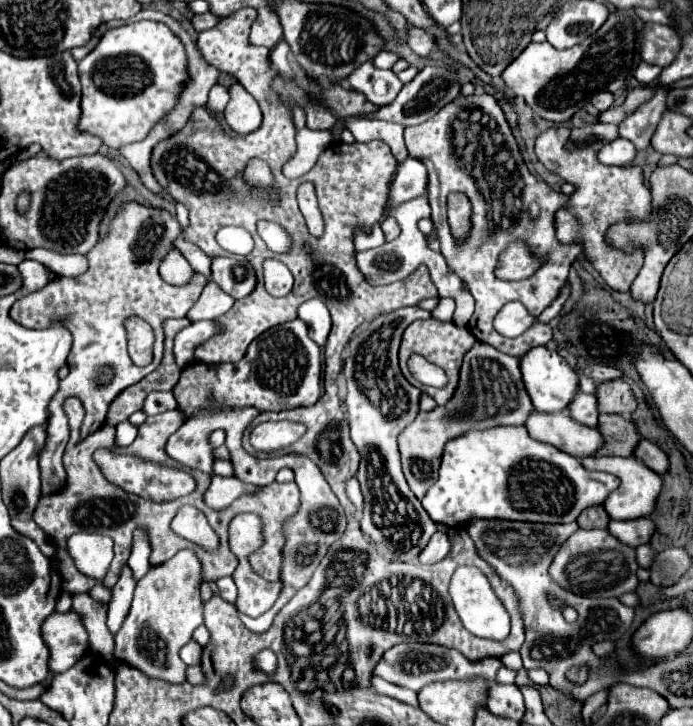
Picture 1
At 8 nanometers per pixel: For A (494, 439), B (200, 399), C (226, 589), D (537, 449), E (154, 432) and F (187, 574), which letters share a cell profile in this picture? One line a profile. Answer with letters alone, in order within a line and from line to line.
A D
B
C
E
F

